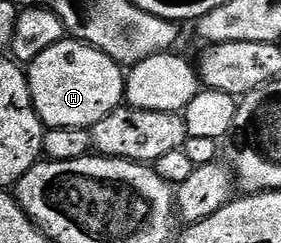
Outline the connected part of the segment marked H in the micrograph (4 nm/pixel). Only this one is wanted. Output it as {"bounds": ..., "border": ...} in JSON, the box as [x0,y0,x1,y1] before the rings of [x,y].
{"bounds":[27,38,125,129],"border":[[[62,38],[53,44],[43,54],[32,57],[28,65],[27,75],[29,89],[33,99],[33,108],[41,123],[46,129],[51,128],[84,128],[92,129],[95,122],[107,118],[125,100],[125,77],[122,65],[116,64],[107,54],[100,52],[98,48],[92,48],[89,44],[83,44],[80,40]]]}

